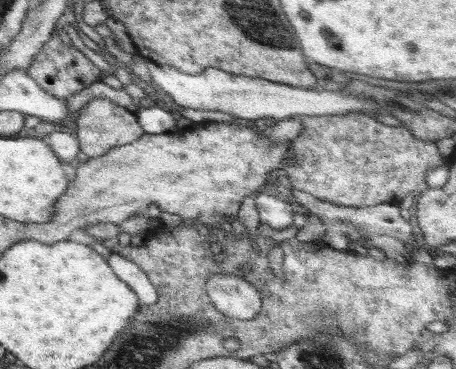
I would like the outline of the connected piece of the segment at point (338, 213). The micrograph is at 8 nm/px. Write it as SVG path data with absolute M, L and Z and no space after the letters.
M292 189L291 192L294 201L297 201L296 208L299 203L301 210L320 216L320 221L323 221L327 226L321 238L322 243L336 251L350 252L348 244L355 236L356 229L372 235L387 235L406 244L413 242L412 225L400 216L398 204L380 203L366 207L350 207L318 199L305 191Z

